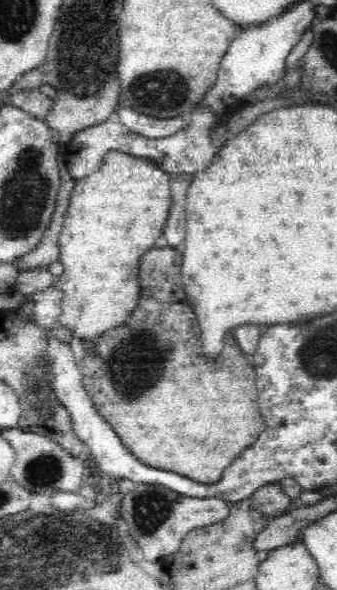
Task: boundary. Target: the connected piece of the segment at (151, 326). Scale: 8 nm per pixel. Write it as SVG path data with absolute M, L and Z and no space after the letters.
M158 247L152 249L148 253L144 253L140 257L140 265L138 265L138 287L140 287L140 301L138 307L132 315L132 319L128 319L126 325L122 325L116 329L109 329L104 335L100 335L94 346L100 352L100 356L92 362L88 362L81 358L82 381L84 388L87 389L88 396L94 402L98 413L114 428L121 442L128 448L128 451L146 465L156 469L172 470L181 476L190 478L198 483L210 485L216 483L224 473L225 469L234 461L234 458L249 445L257 440L261 430L265 428L260 408L258 407L258 390L256 390L255 370L250 358L242 352L239 345L230 345L224 343L222 353L216 359L208 359L202 351L202 341L200 341L200 327L198 327L198 319L192 305L186 298L184 287L181 280L181 267L183 263L183 255L178 253L171 247Z

